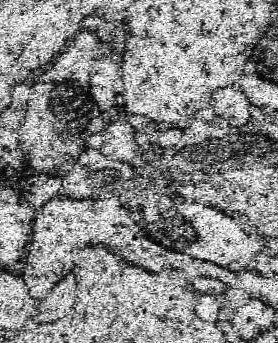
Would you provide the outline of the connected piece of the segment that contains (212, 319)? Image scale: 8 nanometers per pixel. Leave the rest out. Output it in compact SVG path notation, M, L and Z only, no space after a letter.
M200 296L198 304L194 308L194 314L198 320L202 322L210 322L210 324L218 323L218 312L222 306L222 301L215 296Z

